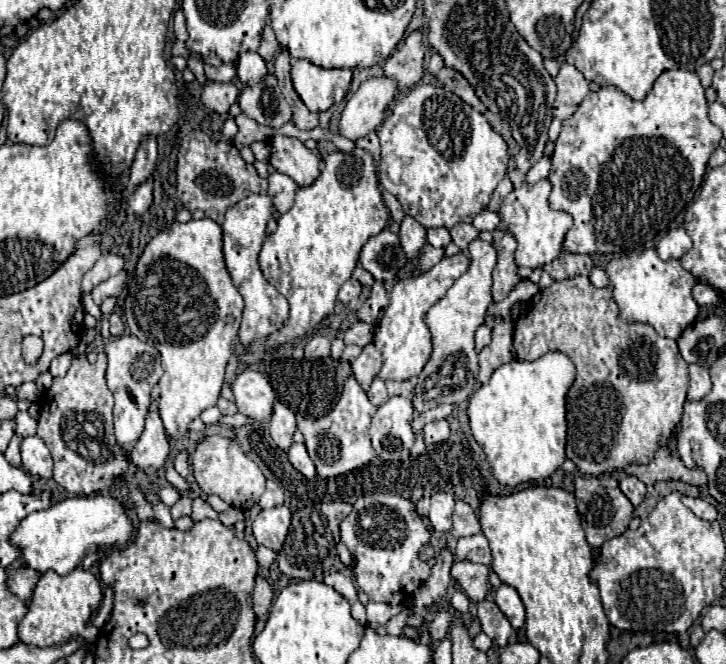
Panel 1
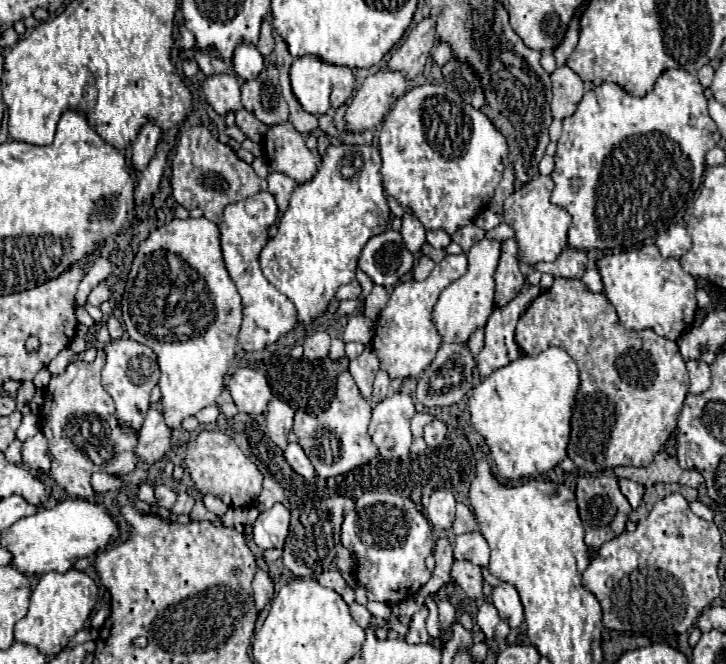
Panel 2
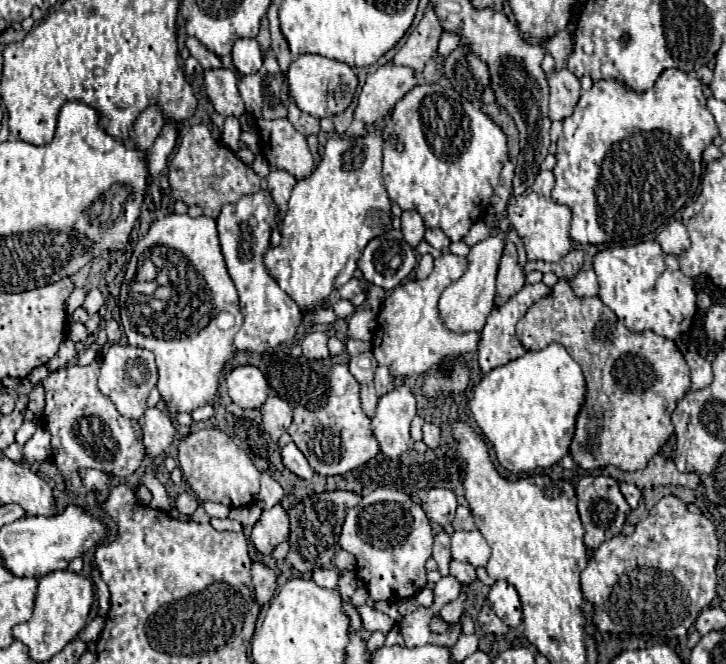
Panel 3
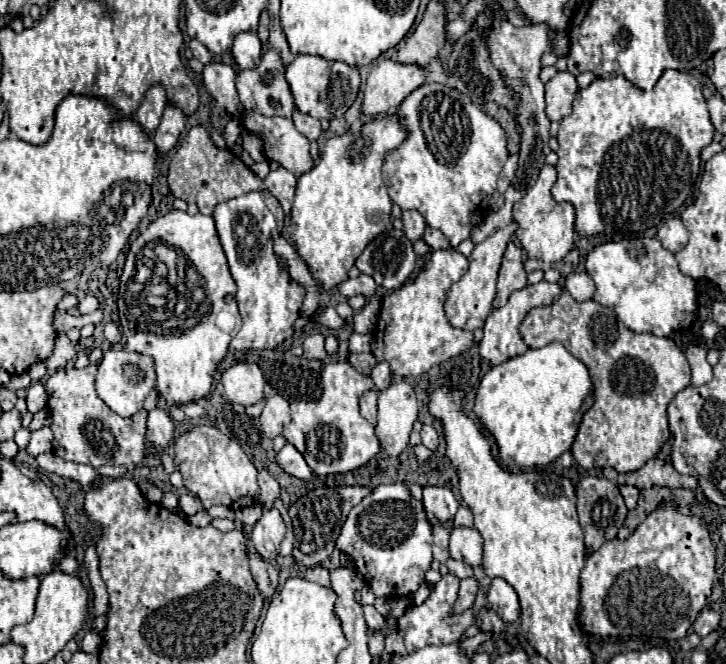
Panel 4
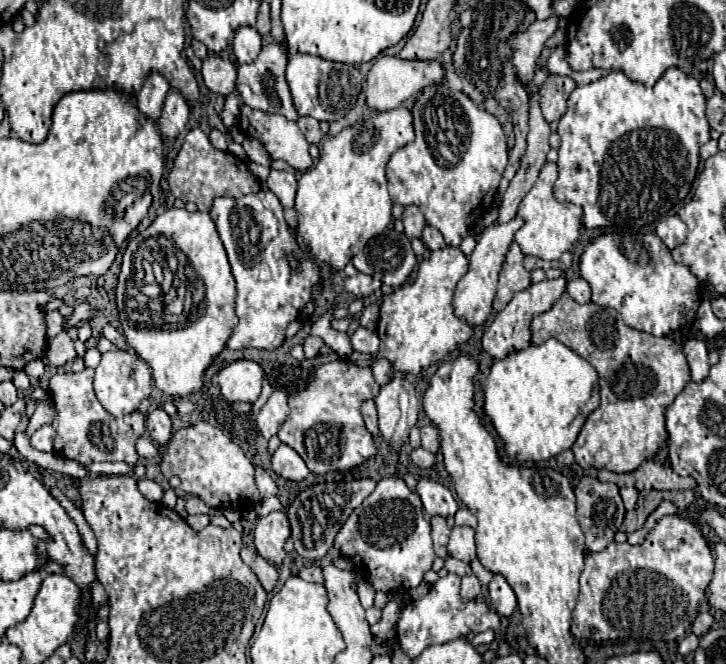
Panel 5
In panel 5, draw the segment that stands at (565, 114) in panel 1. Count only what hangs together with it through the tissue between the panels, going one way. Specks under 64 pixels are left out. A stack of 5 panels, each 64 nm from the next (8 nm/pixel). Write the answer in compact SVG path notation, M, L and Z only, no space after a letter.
M550 76L542 86L540 86L540 96L542 96L542 114L548 122L560 120L562 114L566 112L566 102L572 90L576 88L576 82L572 86L572 78L568 76Z

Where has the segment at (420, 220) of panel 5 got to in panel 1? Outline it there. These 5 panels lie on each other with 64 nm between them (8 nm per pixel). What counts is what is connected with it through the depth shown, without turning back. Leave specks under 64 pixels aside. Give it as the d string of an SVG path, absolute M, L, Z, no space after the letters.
M406 216L400 224L400 244L404 248L406 258L416 258L426 244L426 228L418 224L412 216Z

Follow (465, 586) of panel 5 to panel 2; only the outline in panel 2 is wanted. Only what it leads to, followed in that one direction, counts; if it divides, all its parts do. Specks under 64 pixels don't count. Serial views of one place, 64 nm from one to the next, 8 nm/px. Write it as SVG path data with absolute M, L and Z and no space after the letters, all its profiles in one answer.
M440 600L438 614L440 614L440 628L442 628L442 632L446 632L446 628L452 626L456 620L456 608L448 600Z

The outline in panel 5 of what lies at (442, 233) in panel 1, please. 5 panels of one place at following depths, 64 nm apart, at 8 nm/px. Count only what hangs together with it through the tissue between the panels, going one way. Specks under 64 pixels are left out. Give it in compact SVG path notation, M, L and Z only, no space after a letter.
M426 226L426 228L424 228L424 232L422 232L422 242L424 242L430 250L440 250L440 248L446 246L444 236L442 236L436 228L432 228L432 226Z

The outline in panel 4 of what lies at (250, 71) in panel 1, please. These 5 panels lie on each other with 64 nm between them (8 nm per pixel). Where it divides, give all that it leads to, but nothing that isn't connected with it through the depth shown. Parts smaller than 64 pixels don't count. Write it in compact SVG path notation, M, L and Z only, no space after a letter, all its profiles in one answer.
M252 32L238 34L234 38L232 56L234 56L238 68L242 68L242 70L256 68L260 64L260 56L262 56L262 44L260 44L258 36Z

